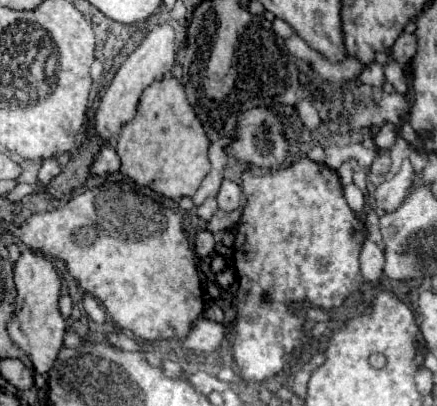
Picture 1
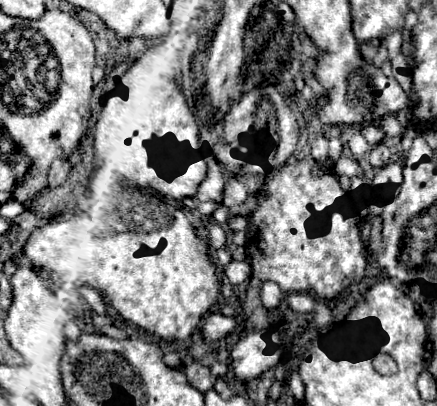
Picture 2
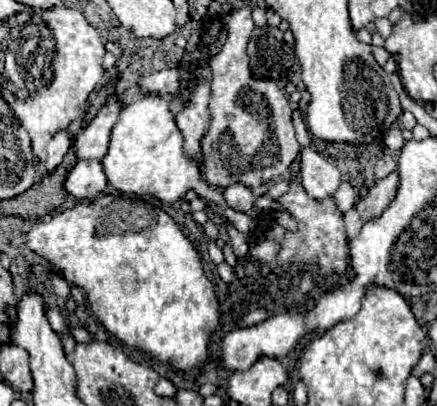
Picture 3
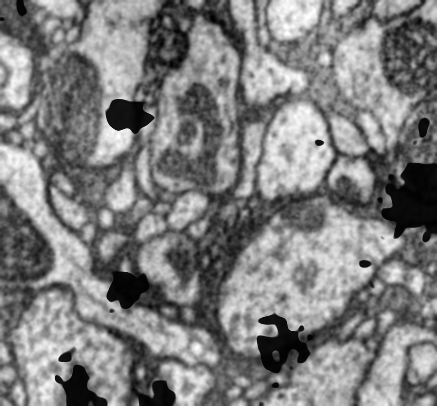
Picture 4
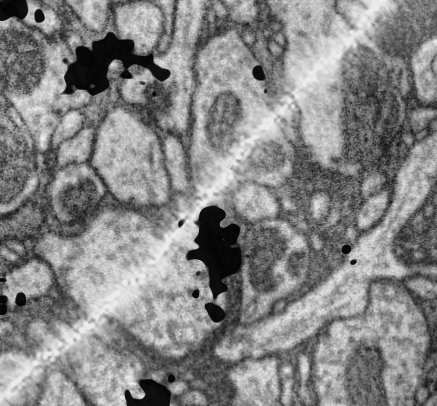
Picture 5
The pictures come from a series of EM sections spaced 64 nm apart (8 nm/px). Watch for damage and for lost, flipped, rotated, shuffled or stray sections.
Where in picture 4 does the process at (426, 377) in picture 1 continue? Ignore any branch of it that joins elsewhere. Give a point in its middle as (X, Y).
(16, 391)

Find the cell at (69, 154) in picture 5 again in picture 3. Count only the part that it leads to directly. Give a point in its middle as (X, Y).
(93, 143)

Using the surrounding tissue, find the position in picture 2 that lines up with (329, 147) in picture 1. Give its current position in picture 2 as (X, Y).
(331, 135)

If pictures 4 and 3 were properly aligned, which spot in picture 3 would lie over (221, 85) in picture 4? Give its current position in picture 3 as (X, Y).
(220, 85)

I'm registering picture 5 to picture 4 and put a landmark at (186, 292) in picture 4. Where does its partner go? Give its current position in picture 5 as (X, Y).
(256, 285)

